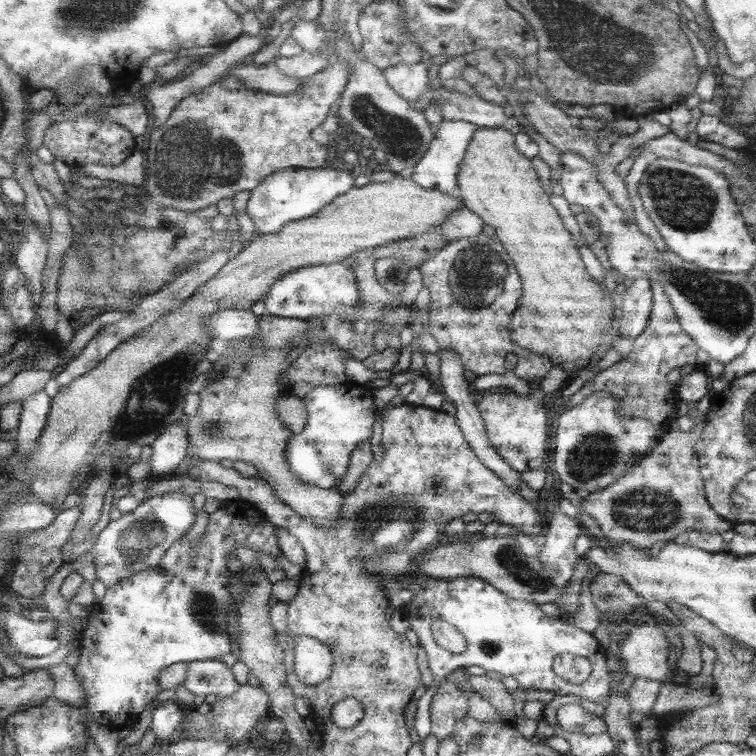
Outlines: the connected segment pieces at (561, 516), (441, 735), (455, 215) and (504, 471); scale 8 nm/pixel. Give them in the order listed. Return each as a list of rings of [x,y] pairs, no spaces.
[[[556,502],[552,503],[552,511],[552,518],[550,518],[550,522],[548,522],[548,526],[545,528],[545,543],[541,546],[541,551],[536,557],[549,574],[549,579],[553,585],[556,588],[564,588],[575,572],[576,563],[582,558],[578,556],[574,547],[574,541],[581,535],[582,528],[574,517],[566,515]]]
[[[444,682],[433,697],[431,716],[431,734],[436,735],[439,743],[448,740],[456,732],[457,724],[468,716],[468,695],[461,686]]]
[[[462,206],[452,212],[448,219],[440,227],[436,227],[434,231],[438,236],[446,238],[446,244],[450,244],[456,240],[480,235],[483,232],[484,224],[477,215]]]
[[[442,351],[439,352],[440,357],[440,374],[442,380],[442,390],[444,390],[444,396],[448,402],[454,404],[456,408],[456,416],[461,425],[463,438],[469,444],[471,451],[477,456],[477,460],[480,461],[486,468],[492,470],[494,474],[497,474],[502,482],[512,492],[520,492],[520,479],[521,473],[514,470],[511,466],[508,466],[502,457],[496,452],[496,449],[492,446],[492,443],[487,439],[488,435],[486,432],[486,427],[484,426],[484,421],[482,420],[482,415],[477,407],[476,397],[473,396],[470,391],[470,383],[466,380],[464,376],[465,368],[460,362],[460,357],[454,353],[454,351]]]

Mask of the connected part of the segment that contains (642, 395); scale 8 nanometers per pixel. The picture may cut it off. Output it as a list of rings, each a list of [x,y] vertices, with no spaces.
[[[648,279],[653,291],[653,307],[646,328],[640,336],[632,340],[634,348],[626,359],[621,359],[584,383],[575,395],[571,396],[572,406],[581,403],[593,392],[609,392],[617,402],[617,409],[623,415],[642,417],[650,421],[657,436],[651,440],[651,450],[661,441],[661,436],[668,430],[669,424],[676,418],[676,405],[680,402],[675,387],[668,382],[666,376],[674,368],[682,368],[686,364],[696,364],[698,346],[681,329],[677,314],[673,311],[671,300],[666,296],[660,281]]]

